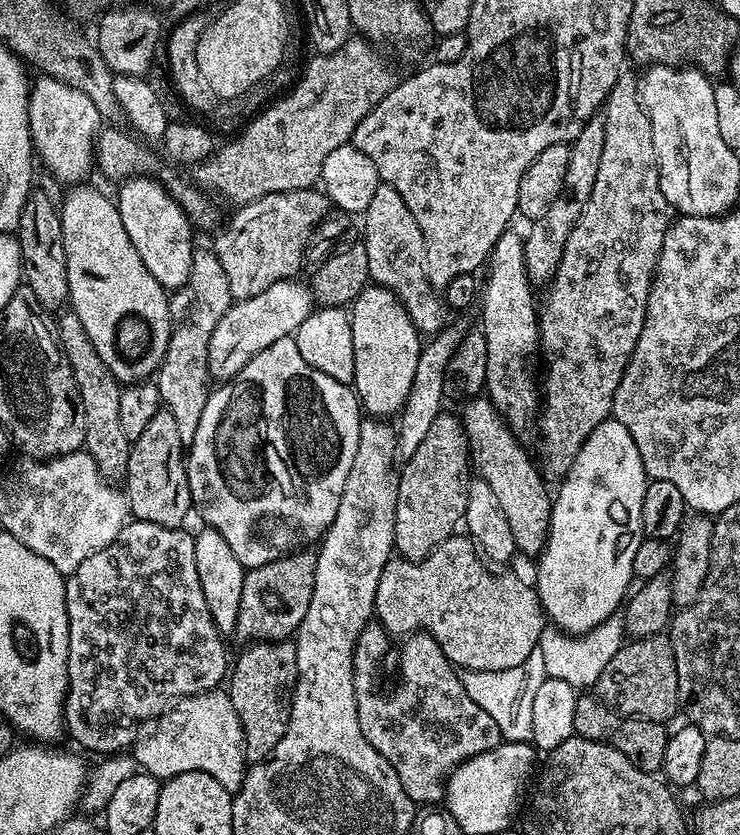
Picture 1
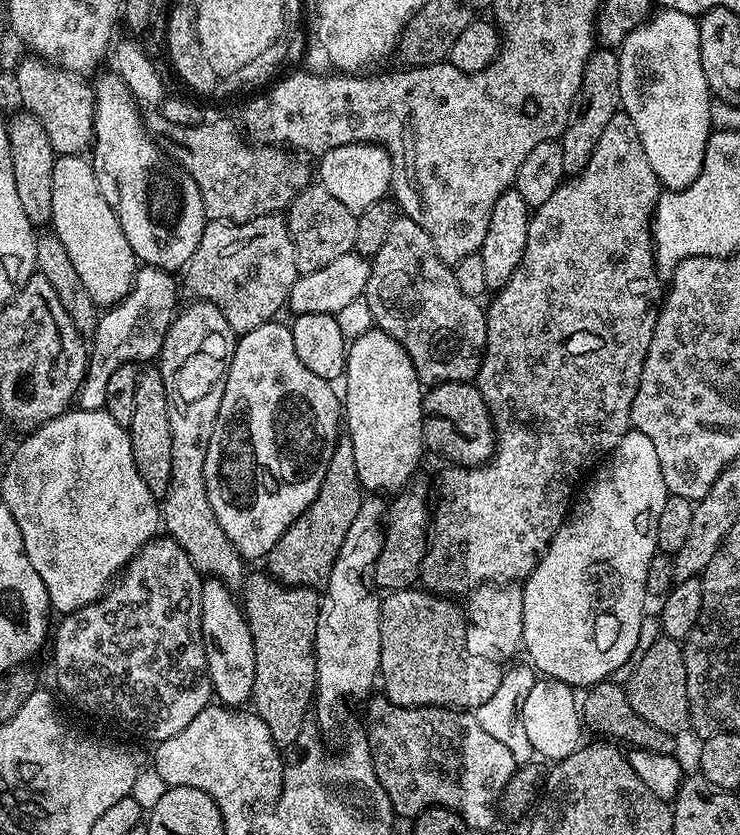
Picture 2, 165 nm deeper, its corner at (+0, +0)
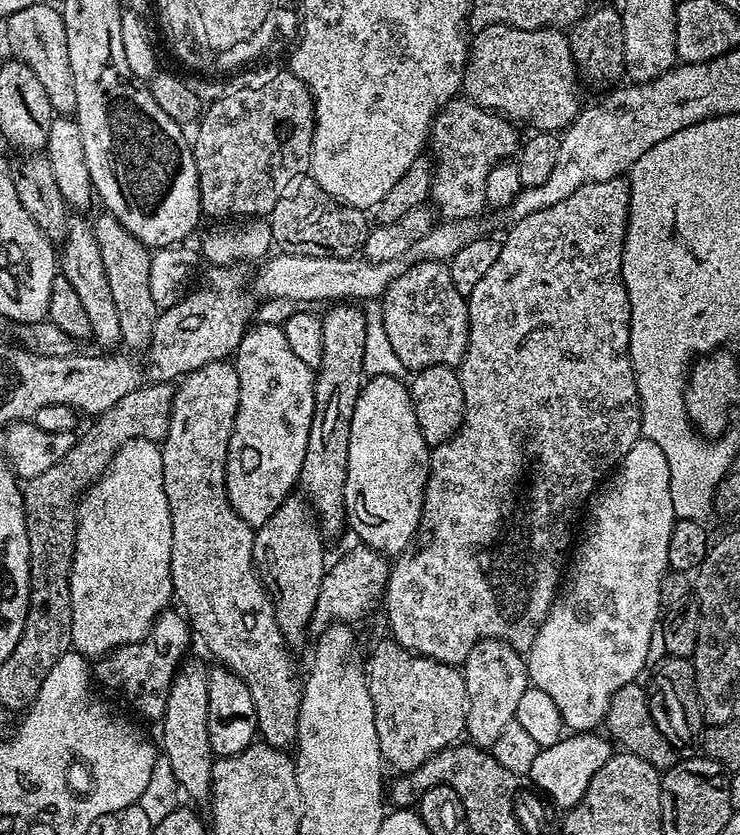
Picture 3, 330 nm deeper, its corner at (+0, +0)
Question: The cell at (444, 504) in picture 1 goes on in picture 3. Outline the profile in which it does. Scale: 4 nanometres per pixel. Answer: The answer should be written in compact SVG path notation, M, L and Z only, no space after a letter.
M363 542L357 543L357 545L357 548L350 549L333 568L331 565L324 573L322 590L318 594L316 603L316 616L324 619L324 622L336 617L348 622L360 620L375 610L379 600L381 603L385 599L390 571L389 557L368 547Z

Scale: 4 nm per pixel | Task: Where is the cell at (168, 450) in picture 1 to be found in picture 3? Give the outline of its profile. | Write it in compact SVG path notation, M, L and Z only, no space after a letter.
M101 214L96 222L94 220L93 232L98 250L102 250L102 266L106 266L106 279L110 282L114 307L118 309L118 326L123 347L128 347L129 353L143 353L152 341L158 315L156 304L150 296L150 264L153 253L113 216Z

